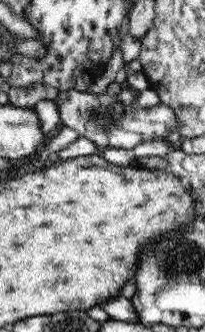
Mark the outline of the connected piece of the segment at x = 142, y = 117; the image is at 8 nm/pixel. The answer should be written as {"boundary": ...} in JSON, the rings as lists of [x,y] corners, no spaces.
{"boundary":[[[129,88],[123,90],[115,96],[109,96],[109,91],[103,94],[94,94],[91,90],[65,90],[59,91],[59,96],[55,98],[55,103],[60,104],[59,118],[65,127],[69,127],[79,136],[85,137],[96,146],[110,148],[125,148],[131,150],[141,142],[151,142],[155,138],[163,138],[173,131],[178,133],[182,129],[182,124],[178,120],[176,110],[169,110],[163,103],[149,108],[133,108],[135,96],[140,92]]]}

